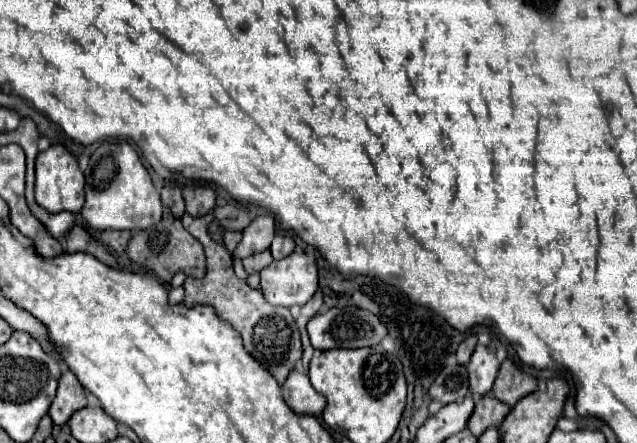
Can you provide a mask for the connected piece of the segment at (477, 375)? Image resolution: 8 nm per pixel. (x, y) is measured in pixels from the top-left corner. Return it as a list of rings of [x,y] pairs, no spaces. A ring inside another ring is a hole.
[[[478,344],[470,362],[468,362],[468,374],[470,374],[470,390],[476,398],[486,396],[496,380],[500,362],[496,360],[496,354],[484,346]]]

